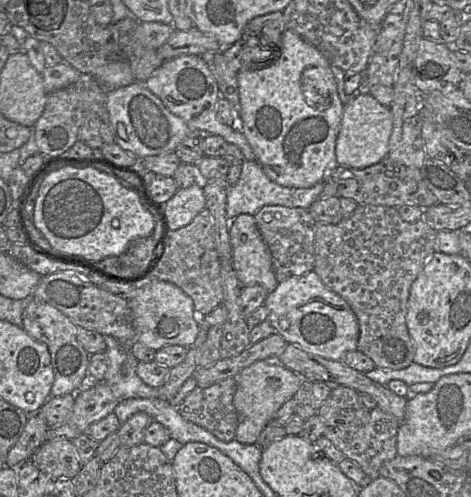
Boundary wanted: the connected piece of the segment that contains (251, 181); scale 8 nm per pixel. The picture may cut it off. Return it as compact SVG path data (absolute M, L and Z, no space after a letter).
M257 160L244 161L241 174L233 186L228 186L226 200L226 217L233 219L240 214L255 215L266 205L281 205L289 208L309 209L311 204L318 200L324 189L324 182L316 183L309 188L292 188L279 185L268 178Z

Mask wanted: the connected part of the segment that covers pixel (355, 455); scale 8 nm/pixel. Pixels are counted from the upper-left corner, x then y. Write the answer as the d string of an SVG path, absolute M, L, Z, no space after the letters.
M377 406L370 411L370 419L365 425L361 427L328 427L326 425L323 437L329 439L346 456L346 459L357 463L371 480L375 480L380 477L381 466L397 456L399 426L399 420Z

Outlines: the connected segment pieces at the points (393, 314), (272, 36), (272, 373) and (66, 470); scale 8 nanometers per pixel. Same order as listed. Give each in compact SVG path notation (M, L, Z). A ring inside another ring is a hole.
M357 204L357 207L353 213L347 218L343 218L338 224L322 224L316 222L314 223L313 231L315 256L313 271L319 276L323 284L328 289L339 295L349 305L355 314L359 326L359 336L356 350L368 356L378 368L399 370L411 365L414 359L415 346L406 325L407 302L411 284L417 277L419 271L422 269L426 261L435 252L434 242L437 231L433 230L422 219L413 223L404 221L395 207L369 204Z
M283 11L271 12L250 20L243 29L240 40L243 41L243 48L248 45L252 36L259 38L263 46L269 47L272 51L274 46L282 49L282 35L286 29Z
M277 357L256 361L233 378L236 382L233 404L238 415L235 439L245 445L257 445L262 430L271 422L279 408L295 395L303 379L283 366Z
M67 438L46 441L30 460L55 480L74 479L82 467L73 442Z

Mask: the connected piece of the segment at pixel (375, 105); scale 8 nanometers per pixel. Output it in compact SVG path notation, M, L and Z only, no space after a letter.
M359 94L345 105L341 127L336 140L335 154L339 166L363 169L381 162L388 155L393 118L388 107L370 94Z

